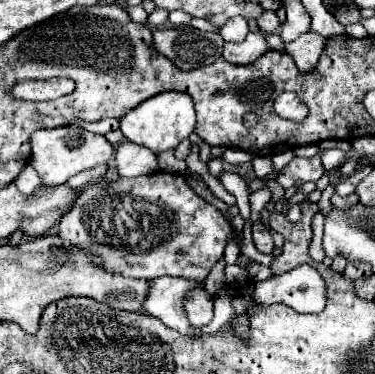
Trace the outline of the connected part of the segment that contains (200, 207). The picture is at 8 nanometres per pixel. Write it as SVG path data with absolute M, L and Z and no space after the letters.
M156 171L154 175L142 175L134 179L120 177L114 183L106 179L88 183L74 201L72 209L60 219L58 235L80 249L94 253L98 265L106 267L108 271L136 279L142 277L148 281L170 275L202 283L212 265L224 255L224 247L232 237L232 227L214 205L194 193L184 175Z

